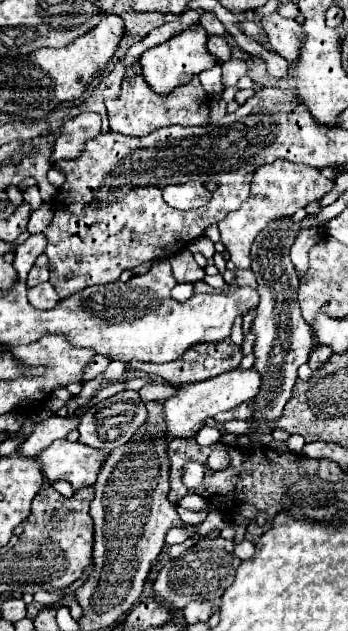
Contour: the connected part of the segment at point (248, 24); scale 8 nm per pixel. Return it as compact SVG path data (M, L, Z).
M245 20L245 22L241 24L241 30L243 30L247 36L251 36L253 40L257 40L257 42L265 42L263 30L261 30L253 20Z

